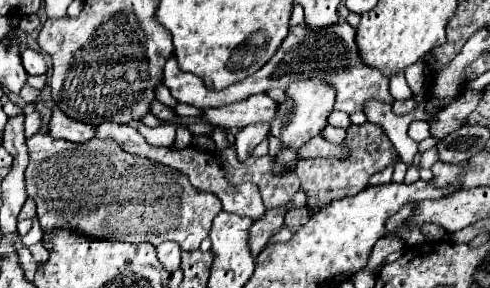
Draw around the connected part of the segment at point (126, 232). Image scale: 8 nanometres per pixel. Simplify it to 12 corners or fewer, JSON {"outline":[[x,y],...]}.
{"outline":[[26,139],[52,227],[196,251],[220,199],[112,139]]}

